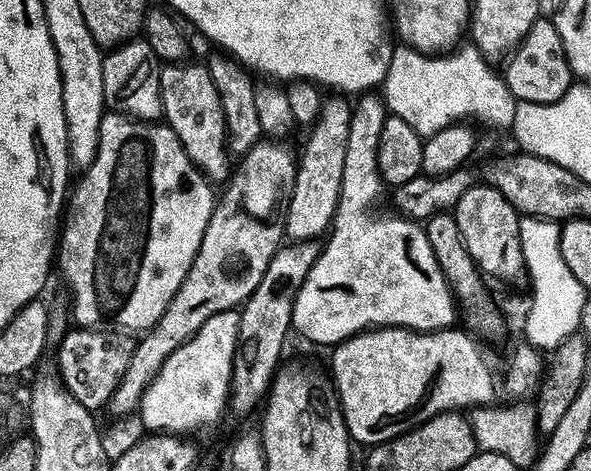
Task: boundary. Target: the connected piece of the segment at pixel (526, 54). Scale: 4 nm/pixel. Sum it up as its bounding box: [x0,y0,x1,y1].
[502,19,574,106]

